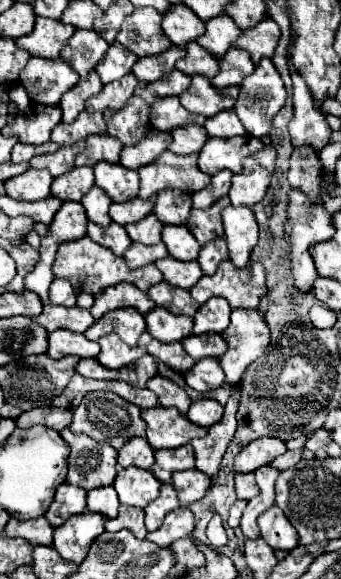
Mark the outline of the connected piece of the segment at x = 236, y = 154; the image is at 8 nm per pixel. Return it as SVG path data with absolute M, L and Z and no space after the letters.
M250 134L232 136L226 140L210 138L206 142L206 148L202 148L202 152L200 152L198 168L210 176L224 168L238 174L238 172L242 172L244 158L254 156L254 152L258 152L262 148L264 148L264 142Z

